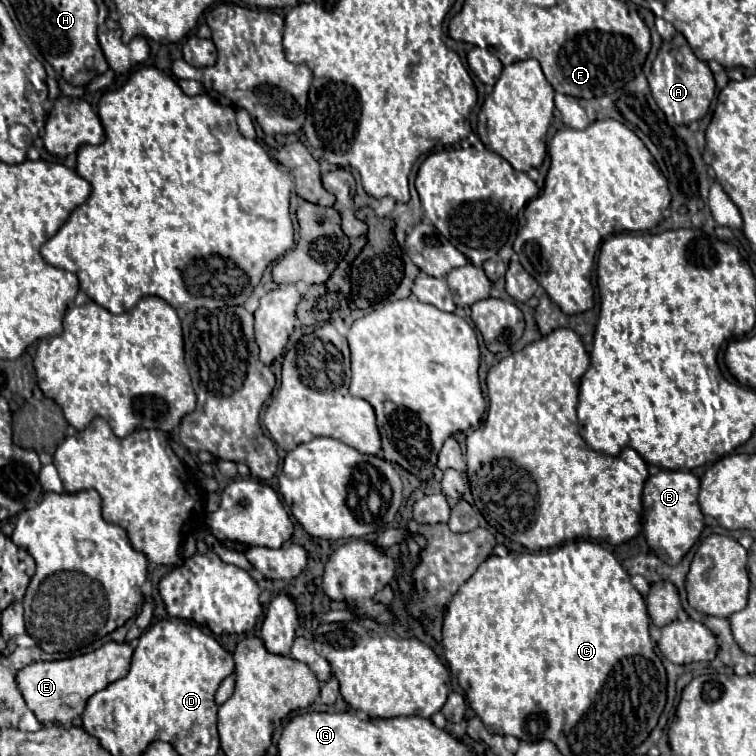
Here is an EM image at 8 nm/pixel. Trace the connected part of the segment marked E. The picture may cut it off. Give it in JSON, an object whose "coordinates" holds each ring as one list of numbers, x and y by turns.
{"coordinates":[[108,642,102,648,76,658,28,664,24,666,24,670,18,670,16,684,26,700,26,706,34,712,38,722,66,724,72,722,76,716,82,716,86,702,92,694,124,678,130,670,130,660,132,660,132,648,128,644]]}

